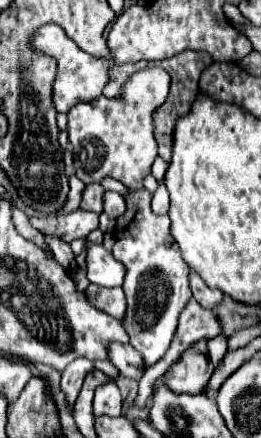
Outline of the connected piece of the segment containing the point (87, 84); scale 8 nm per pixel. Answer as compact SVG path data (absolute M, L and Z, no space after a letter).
M46 24L40 26L32 36L30 36L30 48L38 54L48 54L58 60L58 74L54 82L54 92L52 100L58 112L68 112L72 106L94 100L98 94L102 94L106 80L108 80L108 60L94 60L94 56L86 56L66 34L60 26L56 24Z

